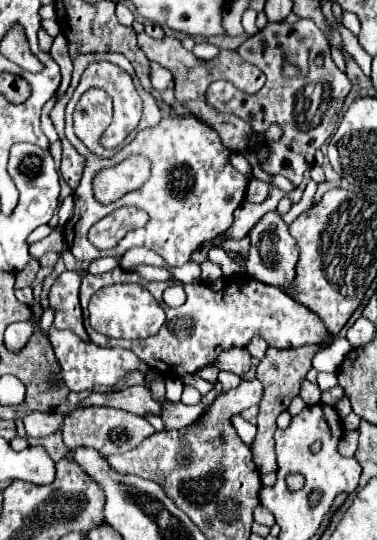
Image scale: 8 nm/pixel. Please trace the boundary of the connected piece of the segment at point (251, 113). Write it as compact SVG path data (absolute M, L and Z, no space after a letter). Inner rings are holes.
M297 20L295 24L267 24L261 32L249 36L237 52L267 76L265 86L257 94L245 94L229 82L213 82L207 90L207 100L219 112L235 114L249 122L259 136L265 136L271 124L279 124L283 134L277 142L269 144L269 156L261 164L261 170L271 176L281 174L293 186L299 186L305 170L315 162L315 152L333 134L343 110L343 100L351 90L351 82L333 64L329 42L311 20ZM283 64L295 64L299 68L299 76L285 78Z

